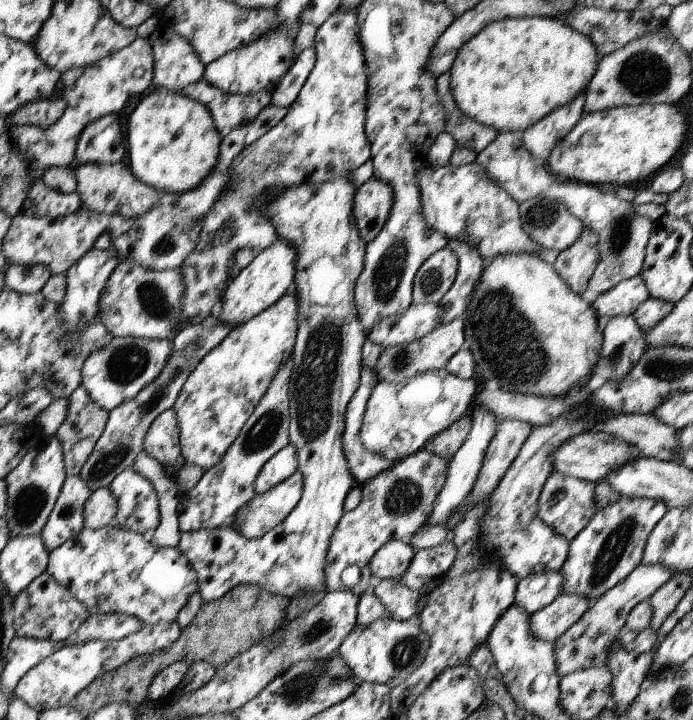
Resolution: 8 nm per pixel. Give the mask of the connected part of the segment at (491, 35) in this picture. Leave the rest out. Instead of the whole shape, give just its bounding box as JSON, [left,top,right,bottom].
[450,18,599,132]

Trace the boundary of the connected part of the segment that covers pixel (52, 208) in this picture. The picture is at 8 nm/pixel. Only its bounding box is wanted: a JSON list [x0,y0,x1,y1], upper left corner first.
[22,178,82,218]

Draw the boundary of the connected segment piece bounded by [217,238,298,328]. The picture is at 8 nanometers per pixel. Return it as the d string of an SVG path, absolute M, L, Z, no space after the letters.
M282 238L274 240L268 248L258 252L256 258L246 268L234 275L236 280L232 279L232 284L227 285L228 292L223 292L224 304L220 304L217 309L220 322L226 322L228 326L234 328L252 320L254 316L259 316L260 312L281 300L295 282L298 258L296 252L298 250Z

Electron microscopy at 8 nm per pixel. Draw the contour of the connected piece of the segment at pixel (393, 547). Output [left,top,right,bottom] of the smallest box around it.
[368,540,414,580]

